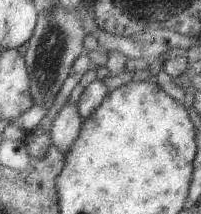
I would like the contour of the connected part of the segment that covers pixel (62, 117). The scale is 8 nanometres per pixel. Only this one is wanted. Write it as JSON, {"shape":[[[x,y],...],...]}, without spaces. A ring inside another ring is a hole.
{"shape":[[[68,99],[52,120],[49,129],[50,141],[62,153],[65,153],[68,146],[72,145],[73,139],[78,135],[80,126],[81,117],[77,110],[77,104]]]}

